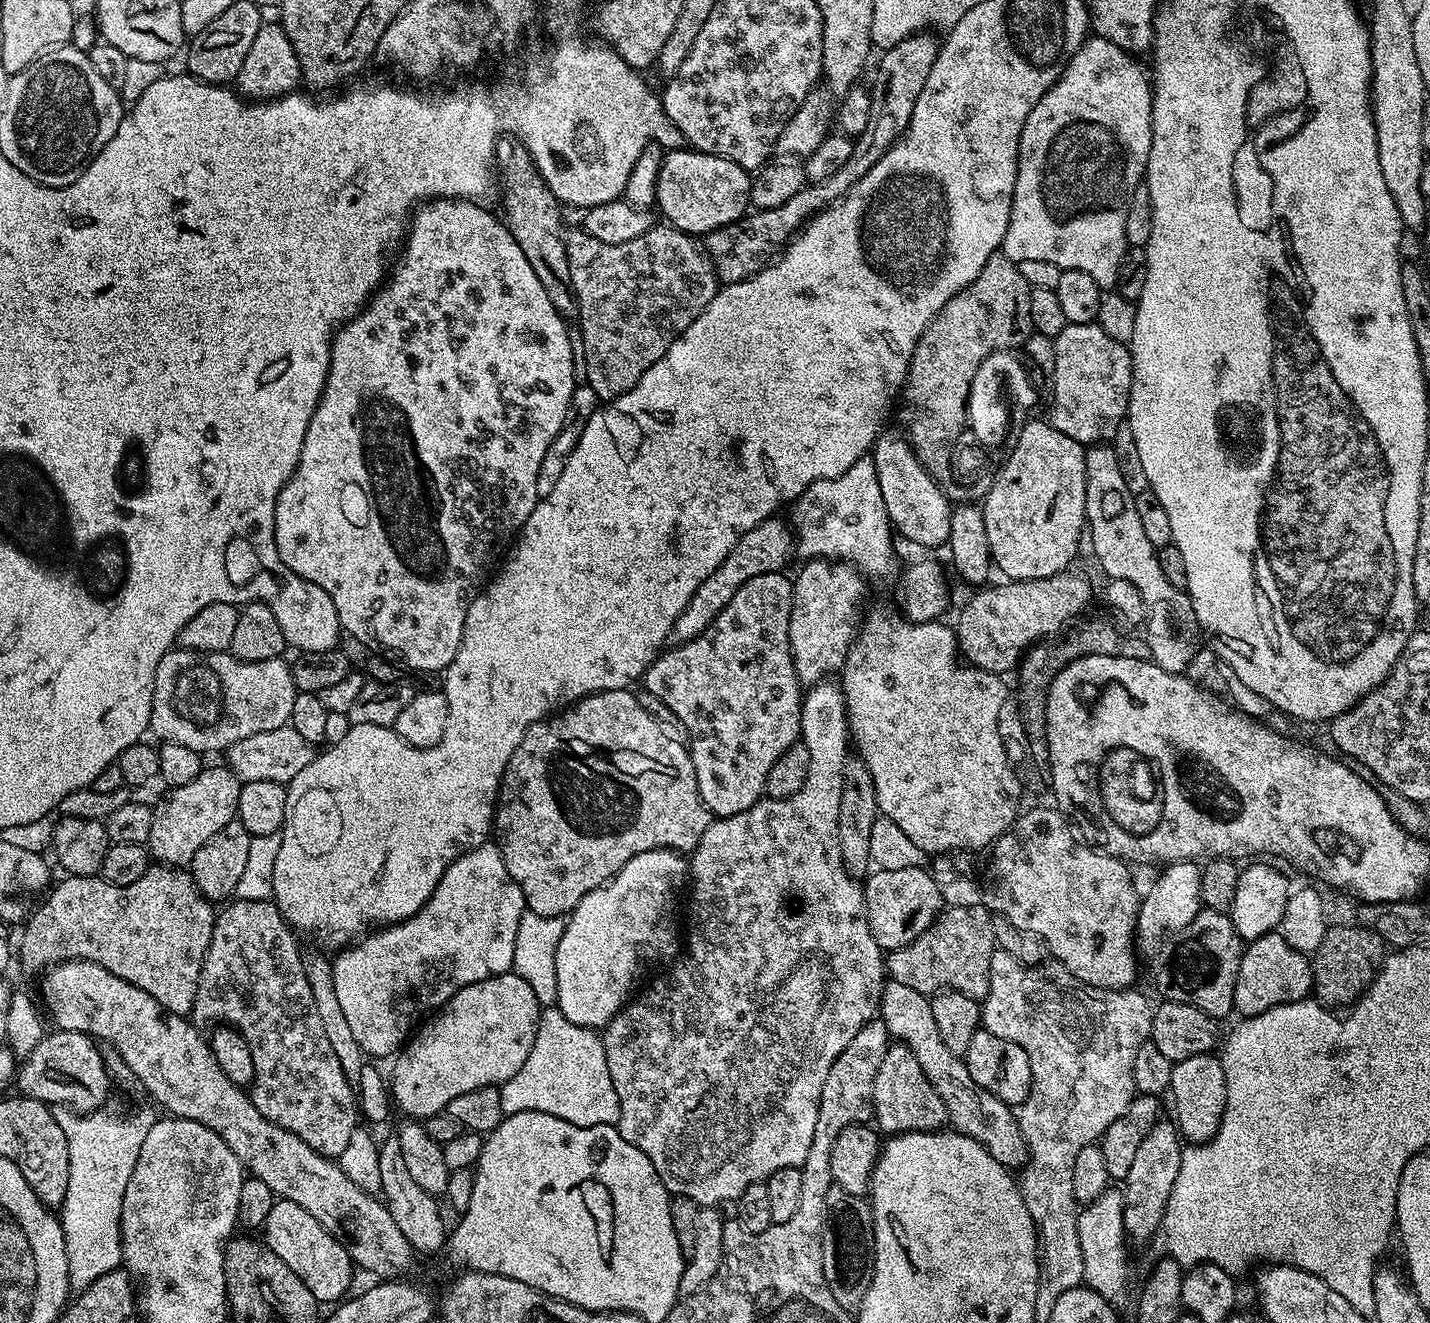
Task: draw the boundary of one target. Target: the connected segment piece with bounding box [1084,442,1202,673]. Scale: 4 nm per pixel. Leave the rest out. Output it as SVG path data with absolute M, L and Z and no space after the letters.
M1111 443L1091 445L1085 451L1086 458L1086 529L1094 538L1094 560L1100 563L1108 580L1125 580L1138 586L1142 594L1142 602L1146 602L1146 639L1150 646L1152 663L1162 666L1167 672L1183 673L1184 667L1196 656L1200 648L1202 629L1194 614L1192 600L1183 588L1176 588L1162 574L1162 566L1158 566L1158 549L1146 538L1142 521L1138 518L1136 497L1130 494L1126 481L1122 479L1122 470L1118 470L1118 454Z

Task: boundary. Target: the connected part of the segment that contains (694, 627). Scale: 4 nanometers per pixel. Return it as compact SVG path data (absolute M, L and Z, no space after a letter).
M780 518L764 520L758 526L754 526L754 530L742 534L734 550L730 550L726 562L722 562L722 566L718 566L718 570L714 570L714 574L710 574L710 578L706 578L706 582L702 582L698 590L694 590L690 602L686 602L682 614L678 614L670 630L669 641L678 645L698 638L698 634L702 634L702 630L706 630L706 626L714 622L714 618L724 609L726 602L730 602L730 598L738 594L738 586L750 582L750 578L758 578L758 574L781 571L785 567L783 564L788 559L793 559L793 556L794 533L785 521L784 524L780 521Z

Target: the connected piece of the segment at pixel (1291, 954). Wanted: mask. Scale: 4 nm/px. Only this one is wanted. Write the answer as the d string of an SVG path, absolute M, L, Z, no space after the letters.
M1279 931L1267 932L1262 938L1251 941L1245 947L1240 965L1238 966L1238 978L1236 979L1236 989L1234 990L1233 1009L1241 1017L1257 1016L1266 1010L1274 1010L1274 1006L1283 1004L1293 1004L1305 999L1312 992L1312 961L1305 953L1294 950L1286 938L1282 938Z

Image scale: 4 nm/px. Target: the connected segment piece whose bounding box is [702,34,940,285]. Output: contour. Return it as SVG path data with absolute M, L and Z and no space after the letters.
M932 34L907 36L898 46L883 49L880 65L876 68L876 81L870 84L872 101L870 102L870 122L866 122L866 130L852 140L850 158L838 172L817 184L808 184L798 190L784 205L776 209L753 211L753 216L744 216L733 224L724 224L716 228L702 243L716 271L716 279L721 285L733 284L739 280L749 280L755 272L760 271L791 241L792 237L812 219L817 212L844 199L844 196L894 146L903 136L910 114L914 114L914 102L918 94L922 94L922 86L926 86L926 78L930 78L930 70L934 66L936 56L940 53L940 44Z

